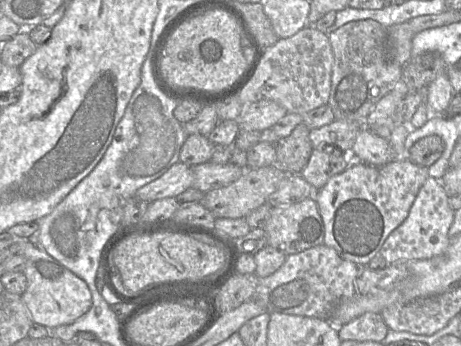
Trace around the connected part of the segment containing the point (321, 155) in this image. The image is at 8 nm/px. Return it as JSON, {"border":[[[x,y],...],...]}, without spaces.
{"border":[[[314,148],[300,175],[316,191],[321,189],[332,176],[348,168],[353,161],[349,153],[342,152],[340,156],[332,156],[324,148]]]}

